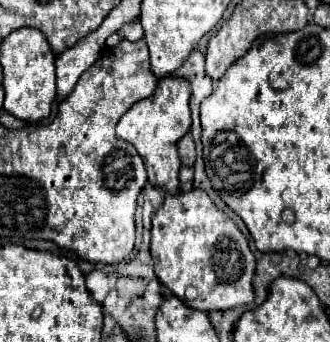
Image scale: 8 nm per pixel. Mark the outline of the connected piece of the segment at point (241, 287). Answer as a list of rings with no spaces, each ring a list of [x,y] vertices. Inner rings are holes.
[[[202,189],[192,191],[178,191],[164,199],[164,203],[158,207],[158,211],[152,217],[152,259],[154,259],[154,271],[156,277],[188,307],[198,311],[216,311],[216,309],[234,309],[242,307],[254,301],[252,291],[252,279],[256,261],[252,251],[248,249],[246,237],[240,233],[240,229],[234,225],[234,221],[220,211],[212,199]]]

